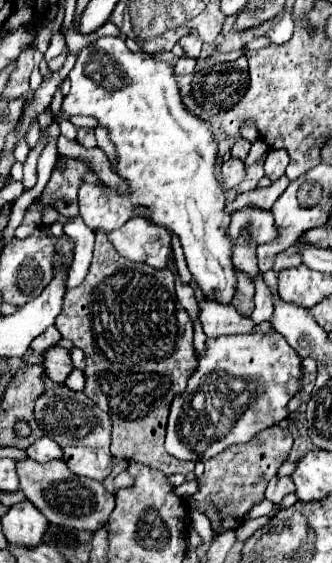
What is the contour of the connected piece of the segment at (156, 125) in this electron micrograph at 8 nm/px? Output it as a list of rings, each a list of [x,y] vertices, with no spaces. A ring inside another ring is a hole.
[[[100,37],[100,39],[96,39],[94,43],[86,45],[86,47],[78,53],[78,59],[76,59],[74,69],[72,69],[69,74],[69,79],[72,81],[72,87],[70,87],[70,93],[68,93],[68,95],[64,97],[64,101],[62,101],[62,111],[68,113],[68,115],[92,115],[92,117],[96,117],[96,119],[100,121],[102,127],[108,127],[110,139],[112,139],[112,143],[116,145],[116,151],[118,151],[118,167],[116,167],[116,173],[120,173],[124,179],[128,179],[130,189],[132,189],[130,195],[122,197],[122,195],[118,195],[114,189],[108,189],[108,187],[102,189],[102,187],[98,187],[98,185],[84,183],[84,185],[80,187],[80,191],[78,191],[80,215],[82,215],[84,223],[86,223],[90,229],[106,229],[106,231],[112,231],[112,229],[122,227],[130,217],[136,215],[136,213],[132,211],[134,205],[146,205],[146,207],[150,209],[150,213],[152,213],[152,215],[148,217],[150,221],[154,221],[156,225],[162,225],[162,227],[166,227],[166,229],[172,229],[172,231],[180,237],[180,243],[182,243],[182,249],[184,249],[184,255],[186,255],[188,269],[190,269],[190,273],[194,275],[194,279],[198,281],[198,285],[202,287],[204,295],[208,295],[208,293],[212,293],[214,289],[218,289],[216,301],[220,301],[220,303],[230,303],[232,297],[234,297],[234,293],[236,293],[236,275],[234,275],[234,271],[232,271],[232,259],[230,259],[230,257],[232,257],[232,243],[226,239],[226,229],[228,229],[228,223],[230,223],[230,215],[224,213],[224,203],[226,203],[226,199],[224,199],[224,187],[218,183],[218,179],[216,179],[216,175],[214,175],[214,163],[216,163],[218,145],[216,145],[216,141],[214,141],[214,135],[212,135],[212,131],[210,131],[210,125],[204,123],[204,121],[200,121],[200,119],[196,119],[196,117],[192,117],[192,115],[184,109],[182,99],[180,99],[180,93],[178,93],[178,85],[176,85],[176,81],[174,81],[174,69],[172,69],[172,65],[166,63],[166,61],[158,61],[158,59],[154,59],[154,57],[142,57],[142,55],[132,53],[120,37]]]

